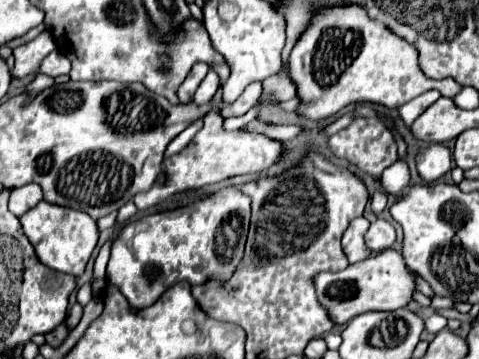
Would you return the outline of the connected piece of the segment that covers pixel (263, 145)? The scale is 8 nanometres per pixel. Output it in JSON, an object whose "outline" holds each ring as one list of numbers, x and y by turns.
{"outline":[[213,109,204,117,202,129,194,135,194,139,176,155,164,159,162,167,162,181,154,183,150,191,138,193,134,197,134,205,144,211,164,199,168,199,174,193,186,191,186,189,198,189,204,185,212,185,218,181,224,181,234,175,248,175,248,173,260,173,274,165,280,159,282,143,274,141,262,133,248,133,248,131,226,131,222,127,222,119,217,110]]}

